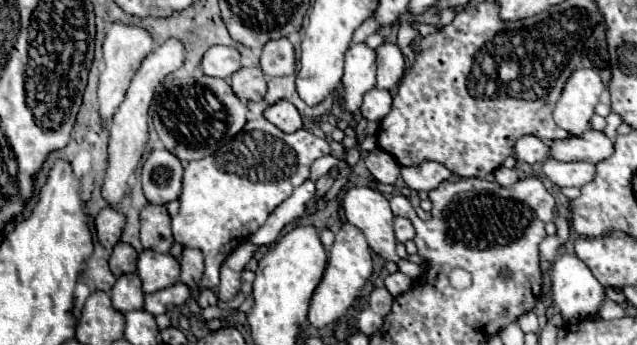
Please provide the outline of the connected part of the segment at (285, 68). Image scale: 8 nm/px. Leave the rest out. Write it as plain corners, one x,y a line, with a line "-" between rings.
287,37
267,41
261,53
261,69
265,75
291,75
295,71
295,49

